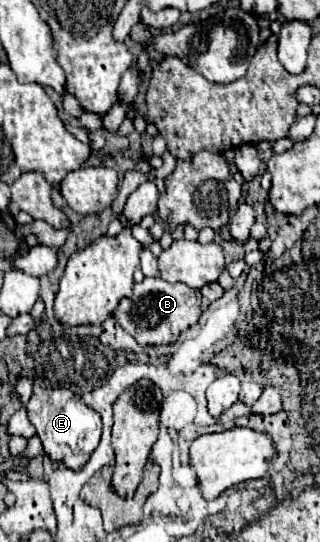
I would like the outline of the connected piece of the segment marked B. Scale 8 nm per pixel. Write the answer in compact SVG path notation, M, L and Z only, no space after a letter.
M146 277L142 283L134 285L130 299L120 301L114 315L122 329L138 339L140 345L170 345L186 327L198 323L202 313L200 299L200 291L184 283L168 283L162 277Z

